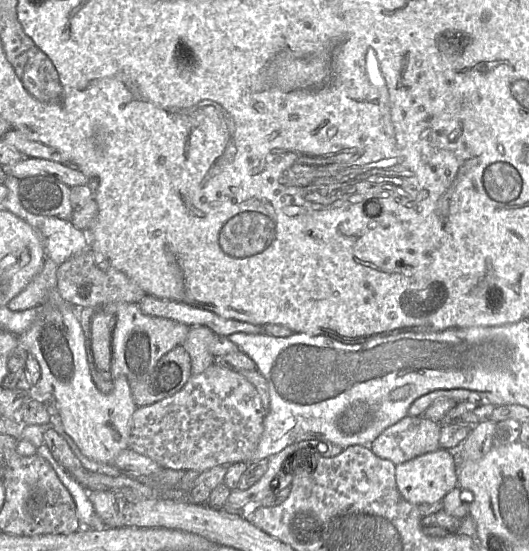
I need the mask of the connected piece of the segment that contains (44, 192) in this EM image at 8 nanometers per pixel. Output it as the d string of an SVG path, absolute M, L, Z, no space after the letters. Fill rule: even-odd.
M37 175L18 182L18 196L23 207L34 214L70 221L73 210L81 209L92 199L93 191L88 184L69 187L53 175Z

